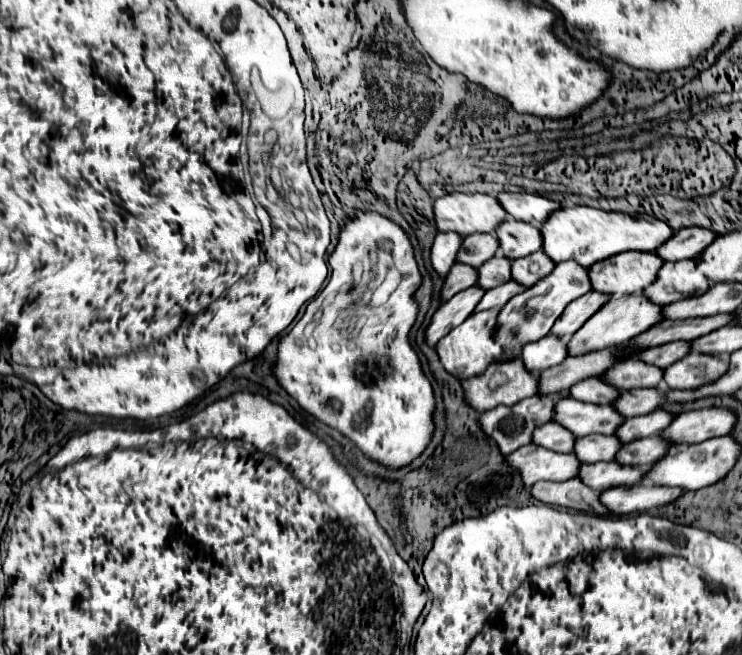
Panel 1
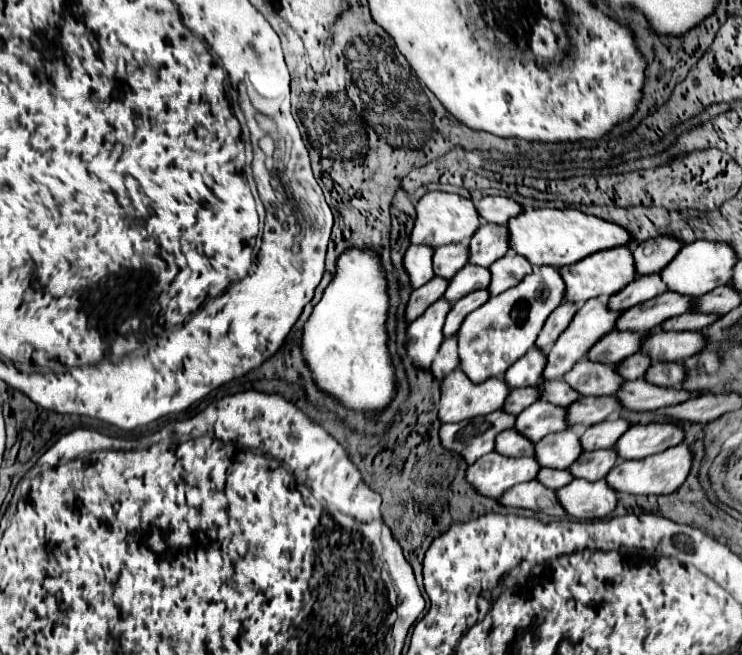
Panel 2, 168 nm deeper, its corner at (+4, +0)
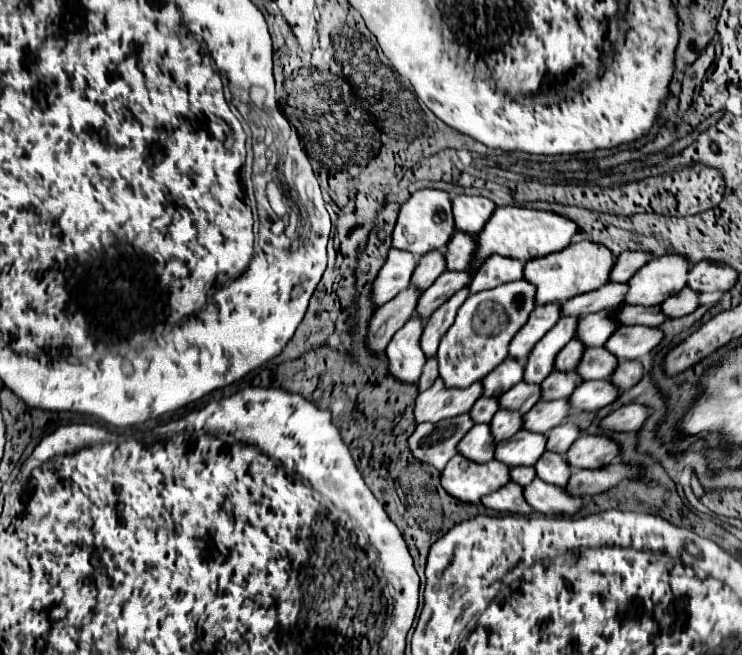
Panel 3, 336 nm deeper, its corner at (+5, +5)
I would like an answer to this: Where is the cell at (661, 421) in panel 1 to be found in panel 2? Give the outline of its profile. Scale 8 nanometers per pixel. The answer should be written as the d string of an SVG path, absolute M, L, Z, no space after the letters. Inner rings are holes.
M614 420L614 422L600 422L590 426L582 436L580 444L584 452L598 450L598 448L612 448L612 444L630 428L626 420Z

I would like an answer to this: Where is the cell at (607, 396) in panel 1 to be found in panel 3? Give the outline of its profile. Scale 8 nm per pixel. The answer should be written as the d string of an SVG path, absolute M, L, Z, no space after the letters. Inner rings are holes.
M517 383L511 391L503 393L503 407L501 409L515 409L515 411L529 411L541 401L541 385L535 383Z

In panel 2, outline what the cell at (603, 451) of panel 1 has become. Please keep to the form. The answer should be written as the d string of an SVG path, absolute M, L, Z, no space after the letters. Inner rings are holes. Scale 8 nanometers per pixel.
M574 430L554 432L534 444L534 458L542 468L568 468L582 454L580 438Z

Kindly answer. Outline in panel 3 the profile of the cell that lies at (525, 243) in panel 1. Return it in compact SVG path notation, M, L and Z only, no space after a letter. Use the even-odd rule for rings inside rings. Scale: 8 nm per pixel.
M457 231L451 239L451 245L447 245L447 269L449 271L465 271L471 267L473 257L477 251L477 237L471 233Z

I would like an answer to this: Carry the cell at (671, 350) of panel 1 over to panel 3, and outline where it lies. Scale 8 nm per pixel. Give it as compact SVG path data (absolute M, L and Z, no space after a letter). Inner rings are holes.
M589 347L577 367L585 379L611 379L617 369L617 359L605 347Z

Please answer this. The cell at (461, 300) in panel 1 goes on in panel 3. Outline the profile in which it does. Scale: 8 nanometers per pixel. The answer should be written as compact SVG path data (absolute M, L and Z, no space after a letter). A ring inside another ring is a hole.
M413 315L391 339L385 353L389 359L391 373L397 379L405 379L407 383L417 383L427 361L419 341L425 329L425 319L421 315Z

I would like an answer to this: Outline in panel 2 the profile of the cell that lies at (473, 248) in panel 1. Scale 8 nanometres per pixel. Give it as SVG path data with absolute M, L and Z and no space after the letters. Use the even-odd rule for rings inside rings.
M448 244L436 248L432 256L434 274L444 280L450 280L466 262L468 262L468 246L464 244Z

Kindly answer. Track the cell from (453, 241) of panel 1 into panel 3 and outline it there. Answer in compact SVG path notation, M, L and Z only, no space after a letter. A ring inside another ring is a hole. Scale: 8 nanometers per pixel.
M403 249L389 251L387 263L379 271L379 277L375 279L375 285L373 285L373 301L377 307L387 303L389 299L393 299L403 289L409 287L417 263L419 263L417 257L409 251L403 251Z

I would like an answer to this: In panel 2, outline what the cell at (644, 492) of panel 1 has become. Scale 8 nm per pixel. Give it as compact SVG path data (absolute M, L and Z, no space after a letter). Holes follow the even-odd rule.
M572 480L572 484L556 490L556 500L568 516L578 520L604 518L616 508L616 492L604 480Z

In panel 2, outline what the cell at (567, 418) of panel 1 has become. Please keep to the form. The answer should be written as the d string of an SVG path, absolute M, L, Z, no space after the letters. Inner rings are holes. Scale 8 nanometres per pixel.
M542 400L524 408L524 412L516 416L516 424L514 424L514 430L532 442L538 442L546 434L560 432L566 428L568 426L564 422L564 408Z

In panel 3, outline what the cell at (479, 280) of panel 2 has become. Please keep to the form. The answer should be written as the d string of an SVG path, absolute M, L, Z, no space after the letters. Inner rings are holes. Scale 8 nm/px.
M445 271L443 275L439 275L439 279L429 289L423 291L423 295L419 299L417 313L427 319L455 291L459 291L463 287L469 287L471 279L473 279L473 273L471 271Z

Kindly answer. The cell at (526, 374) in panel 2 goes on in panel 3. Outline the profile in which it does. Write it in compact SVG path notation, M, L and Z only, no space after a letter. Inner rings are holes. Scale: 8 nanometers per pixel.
M507 357L495 371L491 371L491 375L487 375L487 379L483 379L485 385L483 395L495 395L495 397L503 395L513 385L523 381L523 373L525 373L525 365L517 359Z

